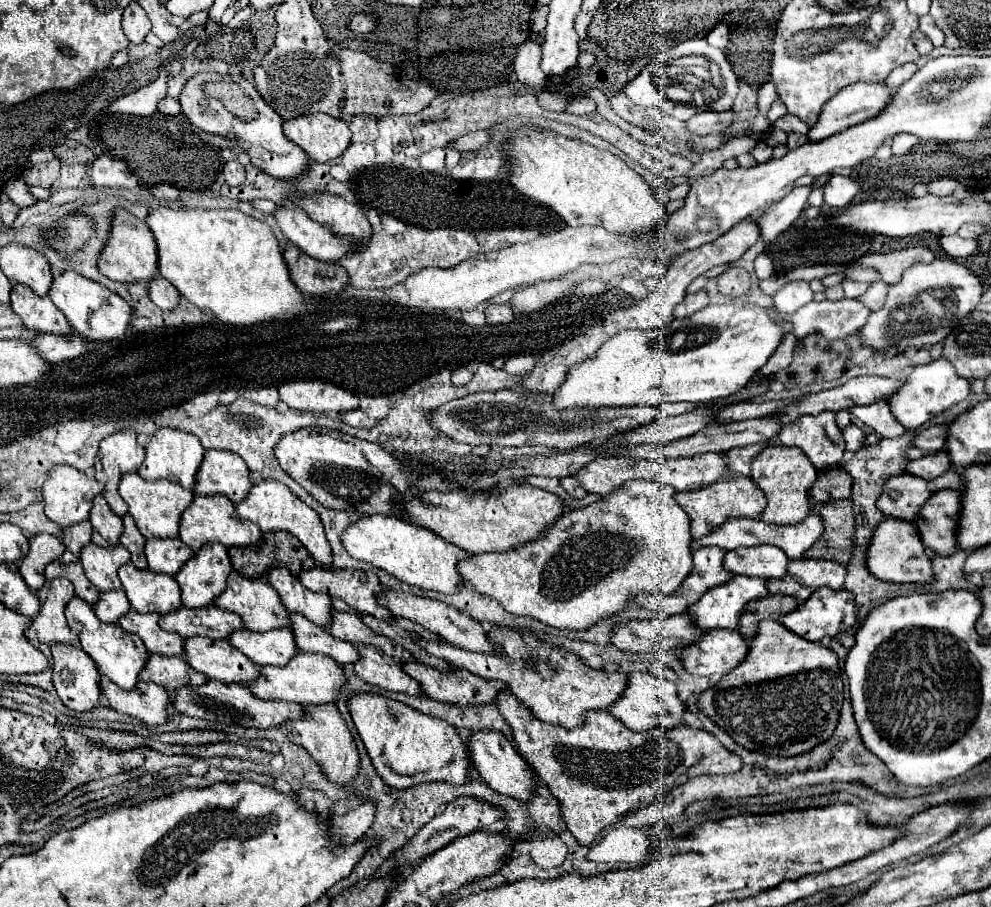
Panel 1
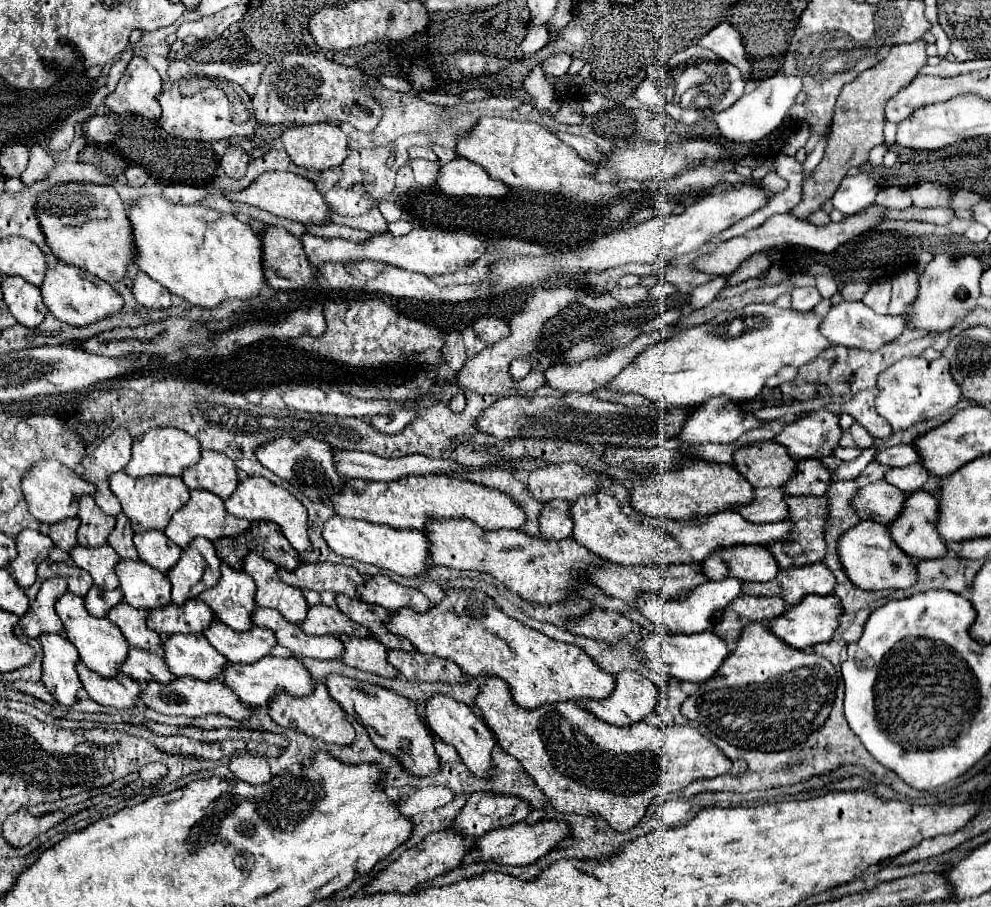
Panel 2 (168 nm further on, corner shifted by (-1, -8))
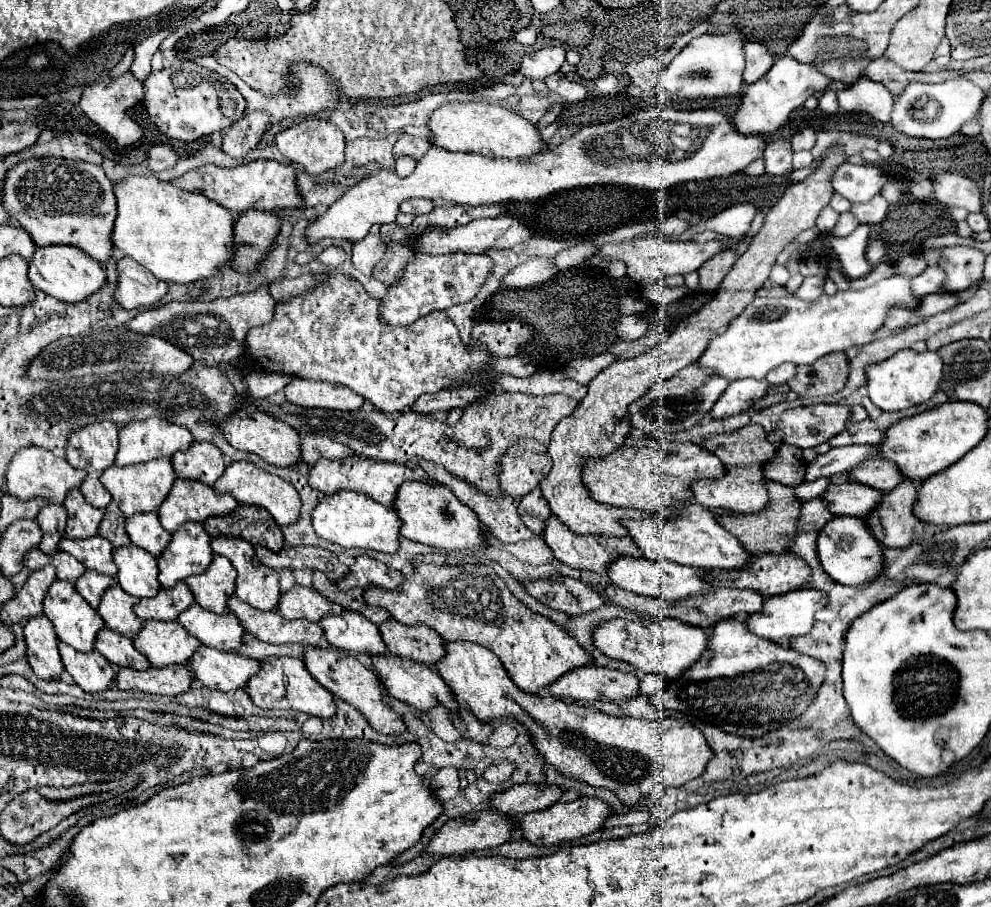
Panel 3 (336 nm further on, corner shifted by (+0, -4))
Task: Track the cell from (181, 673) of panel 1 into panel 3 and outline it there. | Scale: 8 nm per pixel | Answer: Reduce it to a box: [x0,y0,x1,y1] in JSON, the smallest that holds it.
[95,628,151,670]

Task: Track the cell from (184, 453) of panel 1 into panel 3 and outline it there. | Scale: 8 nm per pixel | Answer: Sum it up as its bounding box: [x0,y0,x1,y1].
[115,418,193,466]

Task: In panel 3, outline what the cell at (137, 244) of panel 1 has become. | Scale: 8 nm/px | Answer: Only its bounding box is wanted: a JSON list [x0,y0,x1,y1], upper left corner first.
[5,158,117,264]

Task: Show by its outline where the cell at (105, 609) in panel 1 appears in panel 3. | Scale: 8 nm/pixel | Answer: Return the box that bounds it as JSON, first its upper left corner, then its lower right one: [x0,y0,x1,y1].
[75,570,117,608]

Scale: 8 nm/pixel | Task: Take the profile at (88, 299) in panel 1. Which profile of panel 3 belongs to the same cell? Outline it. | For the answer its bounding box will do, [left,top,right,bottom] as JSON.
[29,246,107,304]

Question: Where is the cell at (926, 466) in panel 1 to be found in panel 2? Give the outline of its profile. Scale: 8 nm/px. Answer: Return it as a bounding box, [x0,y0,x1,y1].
[884,462,930,494]

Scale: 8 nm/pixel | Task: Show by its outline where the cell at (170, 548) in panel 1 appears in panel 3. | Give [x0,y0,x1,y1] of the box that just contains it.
[125,512,171,558]

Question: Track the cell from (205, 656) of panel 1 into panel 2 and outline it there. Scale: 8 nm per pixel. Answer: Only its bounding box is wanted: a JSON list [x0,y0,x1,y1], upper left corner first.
[162,634,226,680]

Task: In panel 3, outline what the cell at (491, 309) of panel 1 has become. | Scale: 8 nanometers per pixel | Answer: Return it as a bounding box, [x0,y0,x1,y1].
[471,320,533,356]

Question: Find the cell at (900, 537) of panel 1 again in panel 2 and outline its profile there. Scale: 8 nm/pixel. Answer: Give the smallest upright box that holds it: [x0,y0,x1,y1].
[838,520,916,590]

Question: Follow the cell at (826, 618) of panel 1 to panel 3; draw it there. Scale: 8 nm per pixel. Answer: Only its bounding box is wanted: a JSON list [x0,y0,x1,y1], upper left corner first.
[747,588,827,642]

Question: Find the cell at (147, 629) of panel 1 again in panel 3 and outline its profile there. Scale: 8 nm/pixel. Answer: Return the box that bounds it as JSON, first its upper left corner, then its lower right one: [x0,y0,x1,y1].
[97,586,143,638]

